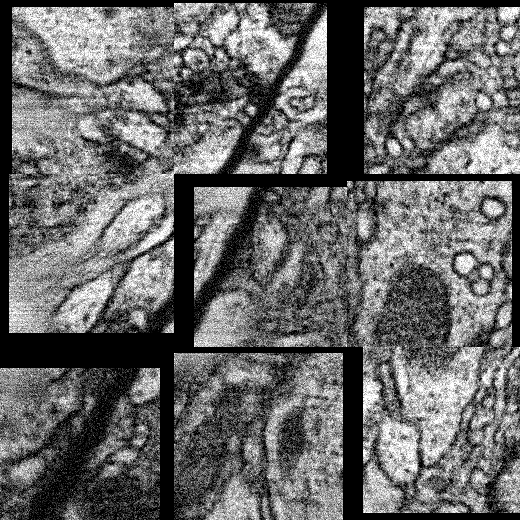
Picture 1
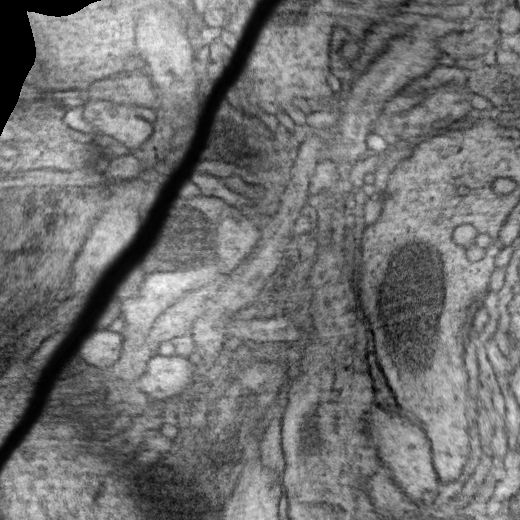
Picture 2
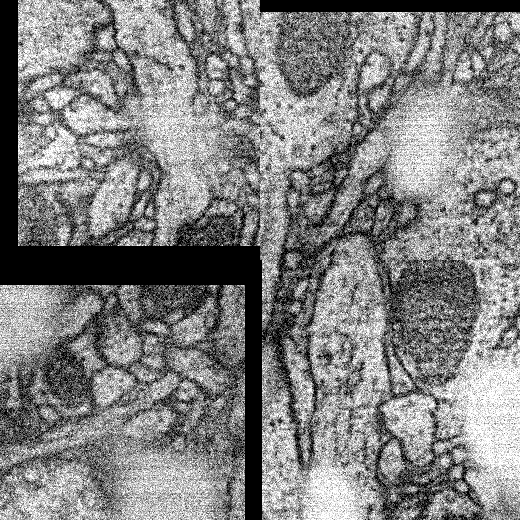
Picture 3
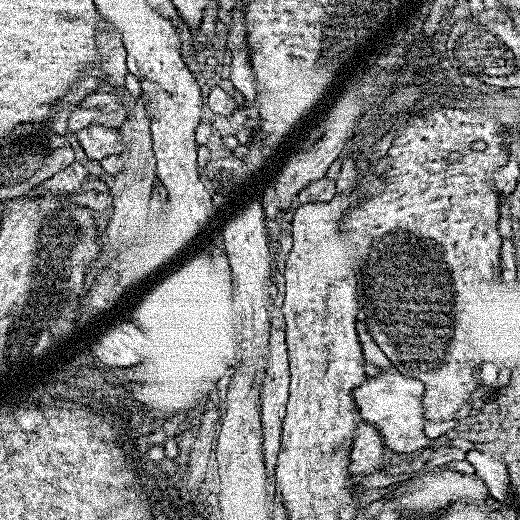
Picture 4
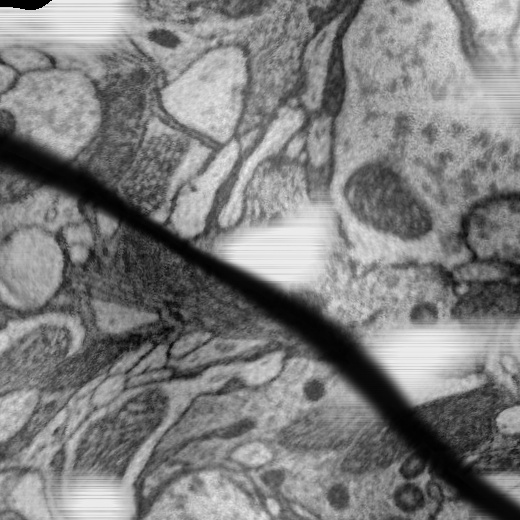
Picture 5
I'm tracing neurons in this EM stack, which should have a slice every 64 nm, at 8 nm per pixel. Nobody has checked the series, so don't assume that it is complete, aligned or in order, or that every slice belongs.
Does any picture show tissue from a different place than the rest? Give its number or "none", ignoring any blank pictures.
5

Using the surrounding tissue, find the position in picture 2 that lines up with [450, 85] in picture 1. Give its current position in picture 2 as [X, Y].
[443, 88]

